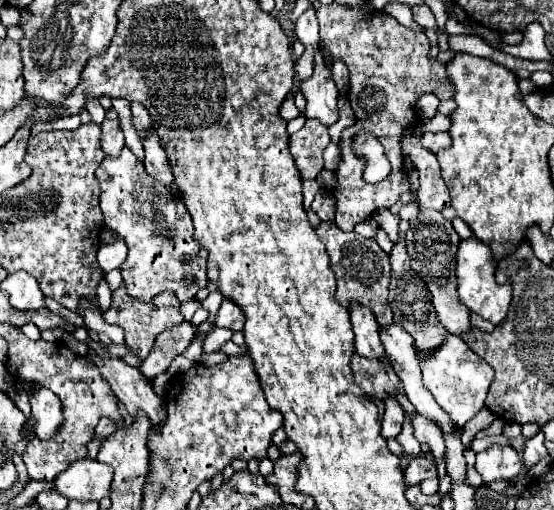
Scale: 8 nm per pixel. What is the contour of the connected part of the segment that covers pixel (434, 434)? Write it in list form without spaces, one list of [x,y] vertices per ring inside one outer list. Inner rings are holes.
[[[415,414],[411,416],[413,428],[415,428],[415,438],[421,440],[421,444],[429,444],[431,446],[431,454],[435,458],[443,458],[445,456],[445,440],[441,436],[441,430],[437,428],[437,424],[429,424],[429,420],[425,420],[423,416]]]

